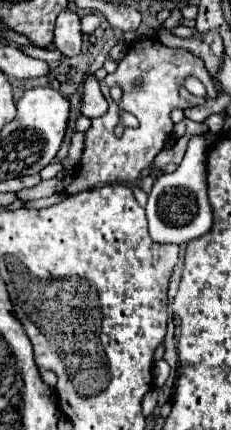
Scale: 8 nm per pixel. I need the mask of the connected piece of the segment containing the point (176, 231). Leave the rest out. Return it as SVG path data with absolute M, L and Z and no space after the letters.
M206 133L192 135L188 139L188 149L174 173L166 173L156 179L146 205L146 217L150 225L150 237L156 243L188 243L212 229L212 205L208 201L206 183Z

